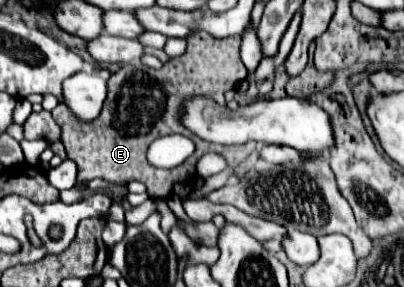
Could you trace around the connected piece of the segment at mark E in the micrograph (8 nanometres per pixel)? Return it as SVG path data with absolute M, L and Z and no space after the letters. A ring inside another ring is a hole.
M199 30L187 36L189 46L185 56L165 62L161 70L147 68L141 62L131 62L121 66L115 74L111 74L107 82L107 100L103 106L103 114L97 118L97 122L79 124L75 122L75 118L71 118L71 112L67 112L65 106L57 104L57 108L51 114L53 120L61 126L61 142L67 150L67 156L77 164L77 188L83 190L85 184L93 178L105 178L109 182L119 182L119 184L131 180L143 182L143 172L151 172L147 174L147 182L145 182L147 194L151 198L167 198L173 192L175 182L191 182L195 178L195 162L211 148L213 152L223 154L231 168L243 162L255 150L255 142L237 144L237 146L219 146L219 144L203 142L201 138L195 138L195 134L179 126L183 98L203 94L203 96L213 96L217 104L225 104L225 92L235 88L235 84L239 84L247 76L247 68L243 66L239 56L241 38L243 34L215 38ZM167 134L183 134L195 142L195 152L191 160L185 160L181 166L173 170L155 168L145 158L149 144L155 138Z

